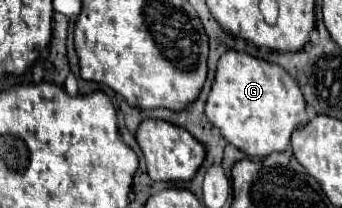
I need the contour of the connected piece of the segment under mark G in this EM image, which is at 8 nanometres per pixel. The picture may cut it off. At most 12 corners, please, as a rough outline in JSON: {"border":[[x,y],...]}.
{"border":[[239,50],[219,58],[205,114],[249,156],[309,122],[299,84]]}

